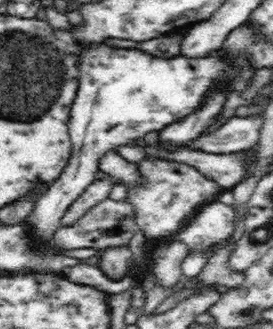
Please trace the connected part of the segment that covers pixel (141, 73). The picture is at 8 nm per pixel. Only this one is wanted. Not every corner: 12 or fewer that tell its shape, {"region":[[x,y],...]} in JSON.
{"region":[[81,55],[66,168],[30,216],[52,237],[100,160],[246,93],[253,60]]}

